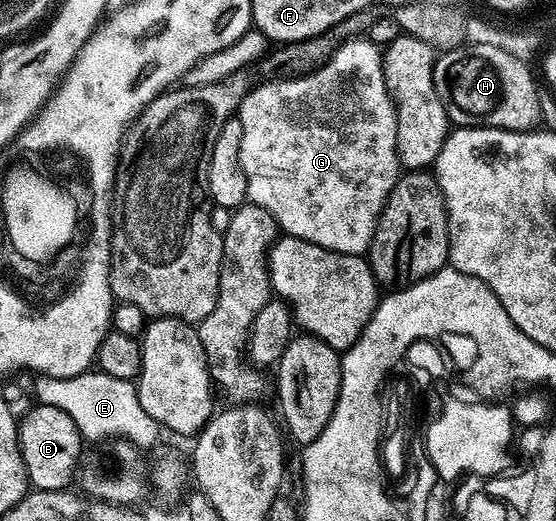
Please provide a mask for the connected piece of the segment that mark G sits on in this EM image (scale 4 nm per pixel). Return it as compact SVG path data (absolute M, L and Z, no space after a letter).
M365 37L351 39L350 42L343 43L340 49L336 49L334 56L320 69L313 71L312 74L299 79L281 78L276 80L275 83L259 82L242 99L242 103L238 106L236 112L236 118L242 126L242 132L240 133L240 165L244 169L244 177L248 181L246 198L249 202L260 205L260 209L268 212L279 228L287 235L303 239L309 243L315 243L336 253L365 256L370 250L374 229L378 224L378 218L384 209L386 199L392 193L392 189L400 178L400 164L398 150L396 149L396 115L394 113L394 103L390 100L390 94L384 81L382 51Z

